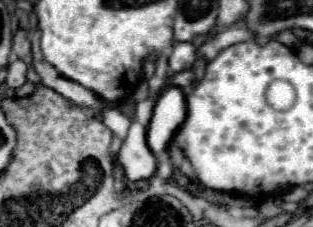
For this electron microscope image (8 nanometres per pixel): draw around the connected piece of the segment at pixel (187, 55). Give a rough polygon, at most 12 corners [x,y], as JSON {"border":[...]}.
{"border":[[176,42],[168,58],[172,72],[192,68],[196,48],[190,42]]}

